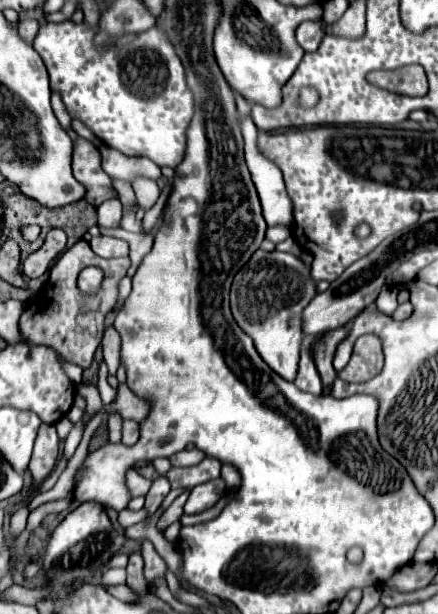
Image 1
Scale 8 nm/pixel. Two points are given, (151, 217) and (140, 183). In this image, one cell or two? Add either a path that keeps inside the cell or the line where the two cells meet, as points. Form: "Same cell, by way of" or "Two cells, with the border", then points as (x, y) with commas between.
Two cells, with the border (146, 211), (150, 210), (157, 202), (158, 198), (162, 193), (162, 186)

